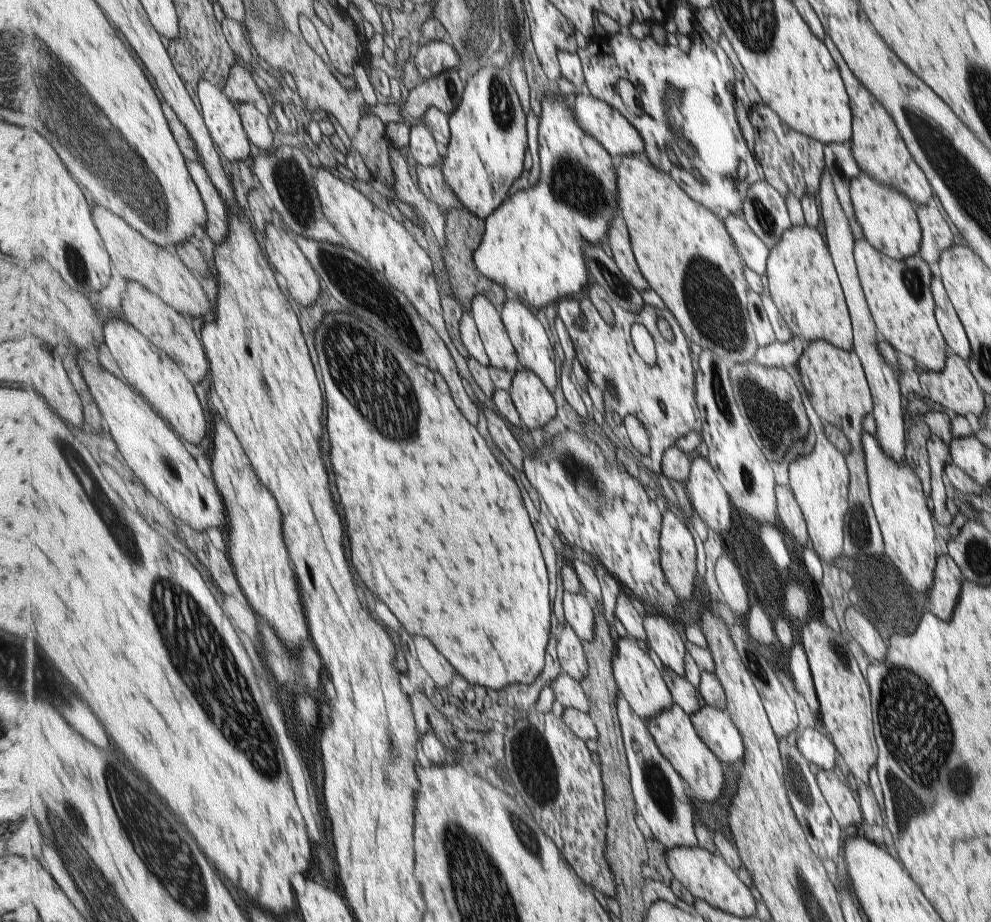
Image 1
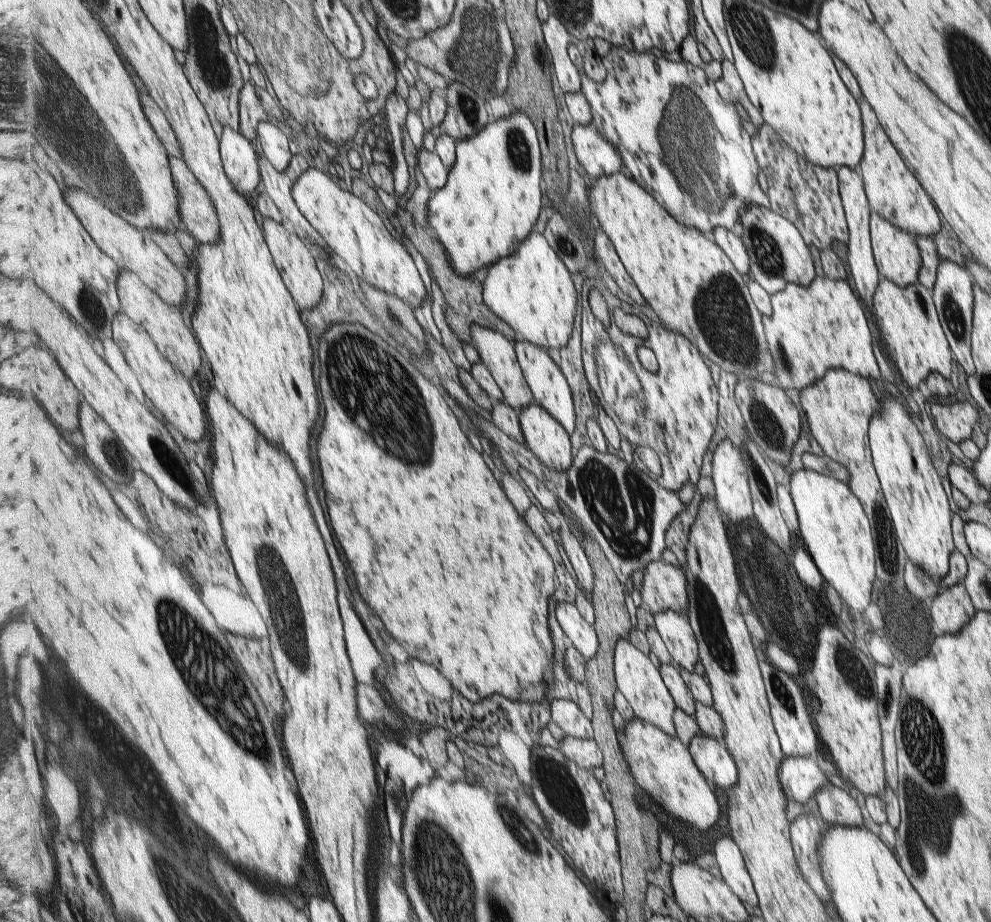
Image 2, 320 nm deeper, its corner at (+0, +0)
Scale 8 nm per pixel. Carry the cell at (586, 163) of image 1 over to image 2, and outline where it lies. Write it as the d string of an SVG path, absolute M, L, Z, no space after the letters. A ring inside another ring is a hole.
M533 231L518 250L488 268L484 282L486 305L516 332L516 340L549 348L565 348L573 334L573 322L577 316L575 282L571 271L553 250L545 235Z

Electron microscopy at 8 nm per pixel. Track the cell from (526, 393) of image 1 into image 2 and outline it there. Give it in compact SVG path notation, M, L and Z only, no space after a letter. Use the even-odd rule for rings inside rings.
M539 403L520 411L526 445L548 468L565 472L573 466L575 449L565 427Z

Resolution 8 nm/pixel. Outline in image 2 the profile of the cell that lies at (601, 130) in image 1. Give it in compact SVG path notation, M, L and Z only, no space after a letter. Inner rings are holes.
M576 124L572 139L578 161L592 176L593 181L602 176L625 171L618 148L614 147L595 126Z

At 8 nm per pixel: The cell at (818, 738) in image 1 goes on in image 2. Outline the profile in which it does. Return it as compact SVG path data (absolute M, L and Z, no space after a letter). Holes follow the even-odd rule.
M785 757L781 767L780 784L789 800L802 806L827 781L811 757Z

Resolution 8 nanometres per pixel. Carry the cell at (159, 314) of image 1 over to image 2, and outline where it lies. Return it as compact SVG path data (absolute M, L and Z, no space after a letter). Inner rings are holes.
M127 269L120 271L117 282L122 304L121 312L130 316L140 324L157 343L159 350L191 380L203 366L203 349L196 337L194 329L191 330L185 320L181 308L167 304L138 274Z

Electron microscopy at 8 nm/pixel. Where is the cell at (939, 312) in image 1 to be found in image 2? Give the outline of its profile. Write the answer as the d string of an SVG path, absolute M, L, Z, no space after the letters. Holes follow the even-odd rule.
M941 259L936 268L936 279L931 290L933 304L941 323L943 334L947 339L948 345L951 346L954 358L957 359L959 366L963 368L967 375L973 375L975 372L972 356L970 355L970 332L972 327L972 306L974 303L973 285L967 270L952 261Z

